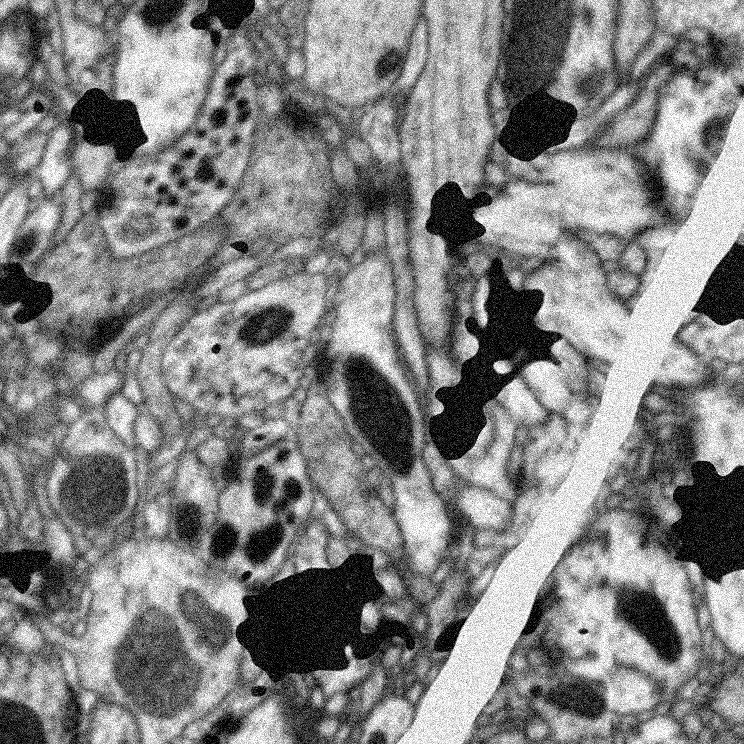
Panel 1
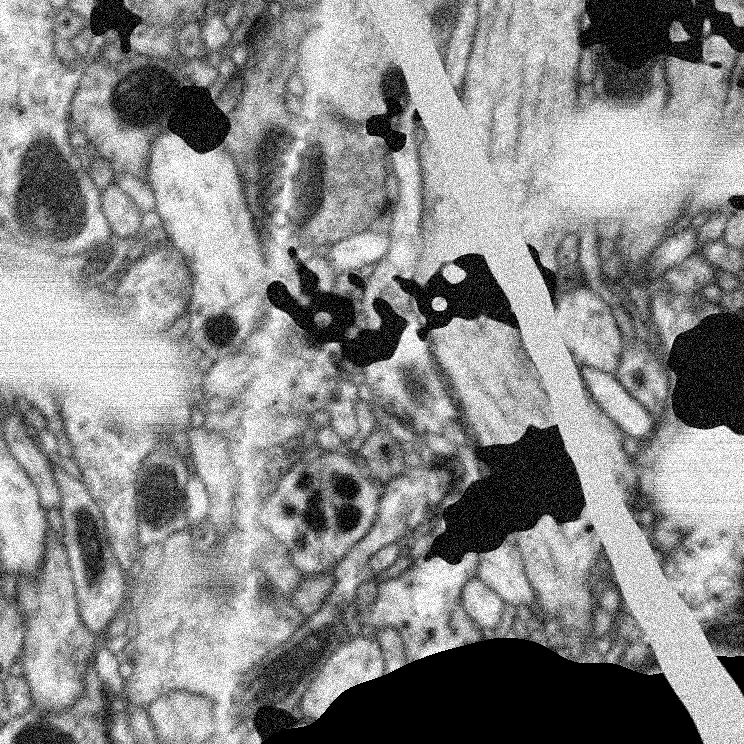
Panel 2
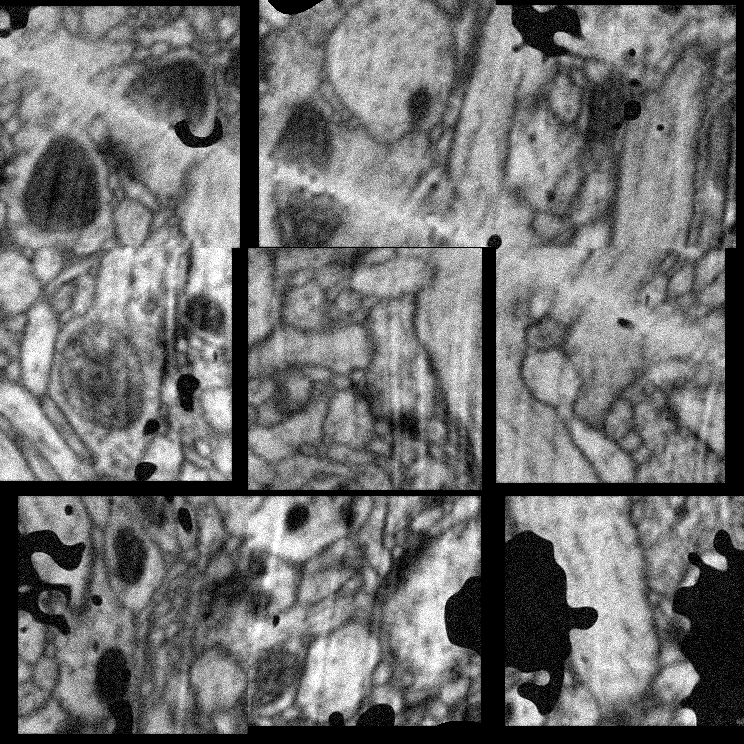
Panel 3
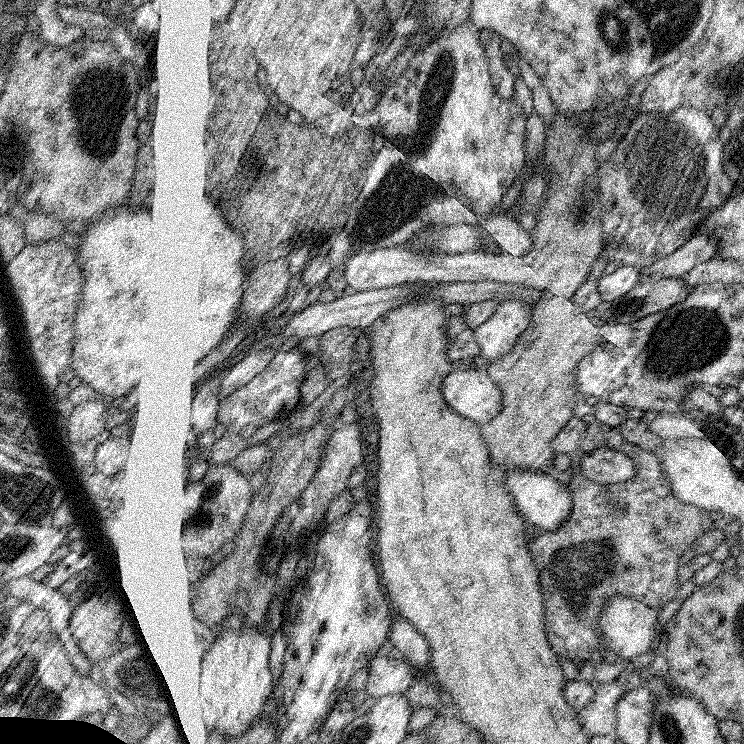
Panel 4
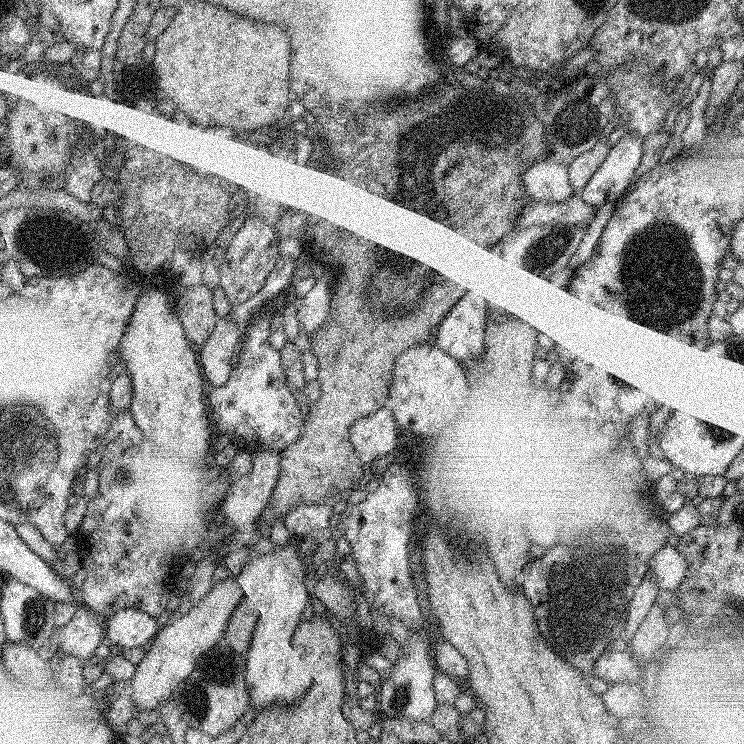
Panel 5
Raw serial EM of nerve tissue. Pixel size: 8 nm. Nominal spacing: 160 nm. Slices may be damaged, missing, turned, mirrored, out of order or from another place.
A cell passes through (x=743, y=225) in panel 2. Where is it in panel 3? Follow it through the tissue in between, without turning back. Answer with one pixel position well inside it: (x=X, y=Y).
(x=707, y=269)

